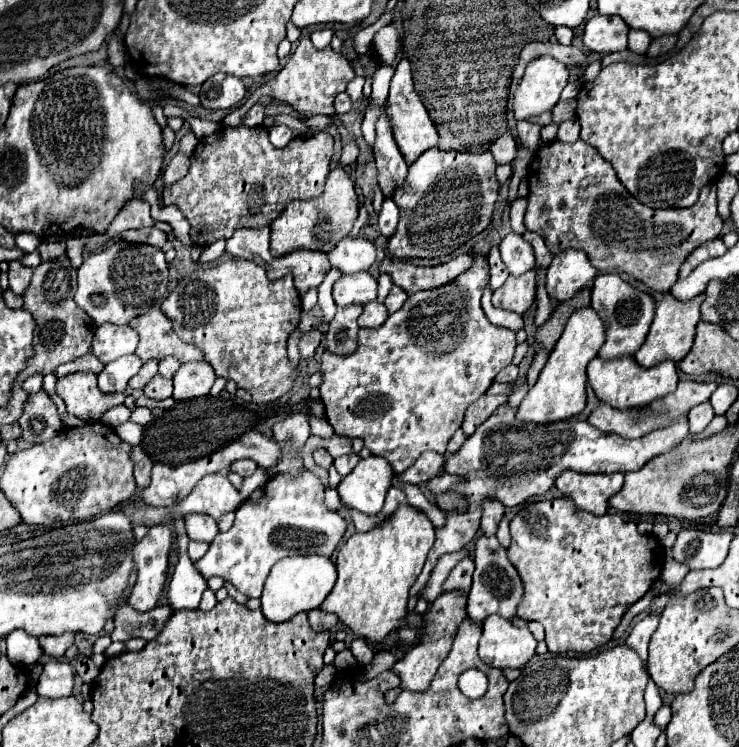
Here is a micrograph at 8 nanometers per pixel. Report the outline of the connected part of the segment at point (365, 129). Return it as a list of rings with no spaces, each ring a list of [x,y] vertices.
[[[382,66],[378,68],[376,76],[374,76],[374,82],[372,82],[372,94],[368,98],[368,108],[366,108],[366,114],[364,114],[364,122],[362,122],[362,134],[364,134],[364,140],[372,152],[374,148],[374,136],[376,136],[376,120],[380,118],[382,114],[382,108],[386,104],[386,98],[388,98],[388,84],[390,84],[390,76],[394,74],[394,68],[392,66]]]

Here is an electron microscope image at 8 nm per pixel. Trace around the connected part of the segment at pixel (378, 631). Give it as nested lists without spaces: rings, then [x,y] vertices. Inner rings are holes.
[[[400,506],[396,514],[378,528],[356,532],[346,540],[336,558],[336,586],[320,608],[334,612],[356,636],[376,644],[384,642],[392,630],[404,624],[400,620],[408,614],[408,592],[420,576],[432,544],[434,526],[428,516],[412,506]]]

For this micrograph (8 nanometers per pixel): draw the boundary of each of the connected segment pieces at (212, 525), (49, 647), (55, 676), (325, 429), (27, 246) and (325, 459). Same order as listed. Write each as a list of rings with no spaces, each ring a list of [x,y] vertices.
[[[188,514],[186,520],[194,520],[194,538],[198,540],[208,540],[208,528],[210,528],[210,540],[218,534],[218,524],[212,516],[208,514]]]
[[[62,634],[62,636],[40,636],[40,646],[42,650],[52,656],[52,658],[62,658],[68,646],[74,644],[74,634]]]
[[[50,660],[44,664],[44,672],[38,680],[38,694],[44,698],[62,698],[70,696],[74,686],[74,672],[70,672],[70,664],[62,660]]]
[[[308,416],[310,420],[310,432],[314,436],[320,436],[320,438],[330,438],[334,432],[332,432],[332,426],[324,420],[324,418],[316,418],[316,416]]]
[[[22,232],[22,234],[16,234],[16,246],[24,252],[24,254],[30,254],[38,248],[40,244],[40,238],[36,234],[30,234],[30,232]]]
[[[316,448],[314,452],[312,452],[312,456],[314,456],[314,462],[318,464],[318,466],[322,466],[322,468],[330,468],[330,464],[332,464],[332,456],[328,454],[328,450],[326,448]]]

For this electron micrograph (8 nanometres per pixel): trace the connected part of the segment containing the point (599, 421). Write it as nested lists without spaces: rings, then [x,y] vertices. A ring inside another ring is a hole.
[[[680,380],[676,392],[672,392],[672,394],[660,398],[660,400],[654,400],[652,404],[648,404],[648,406],[644,406],[644,408],[616,410],[616,408],[612,408],[612,406],[608,406],[608,404],[600,404],[600,406],[596,406],[596,408],[592,410],[588,422],[590,422],[594,428],[602,430],[604,434],[614,432],[614,434],[618,434],[618,436],[622,436],[622,438],[640,438],[640,436],[644,436],[644,434],[648,434],[648,432],[652,432],[652,430],[666,428],[668,424],[672,424],[672,420],[678,420],[680,416],[688,414],[696,404],[710,400],[710,396],[712,396],[712,392],[716,390],[716,386],[718,386],[718,382]]]

